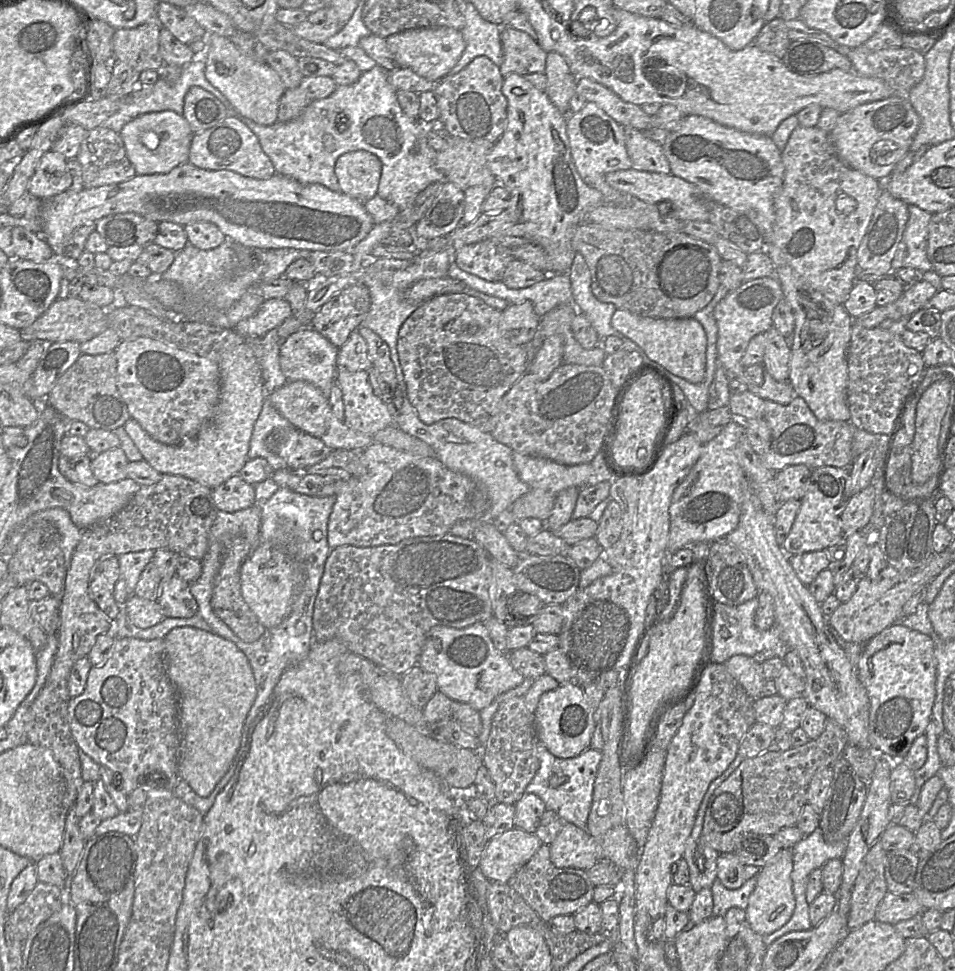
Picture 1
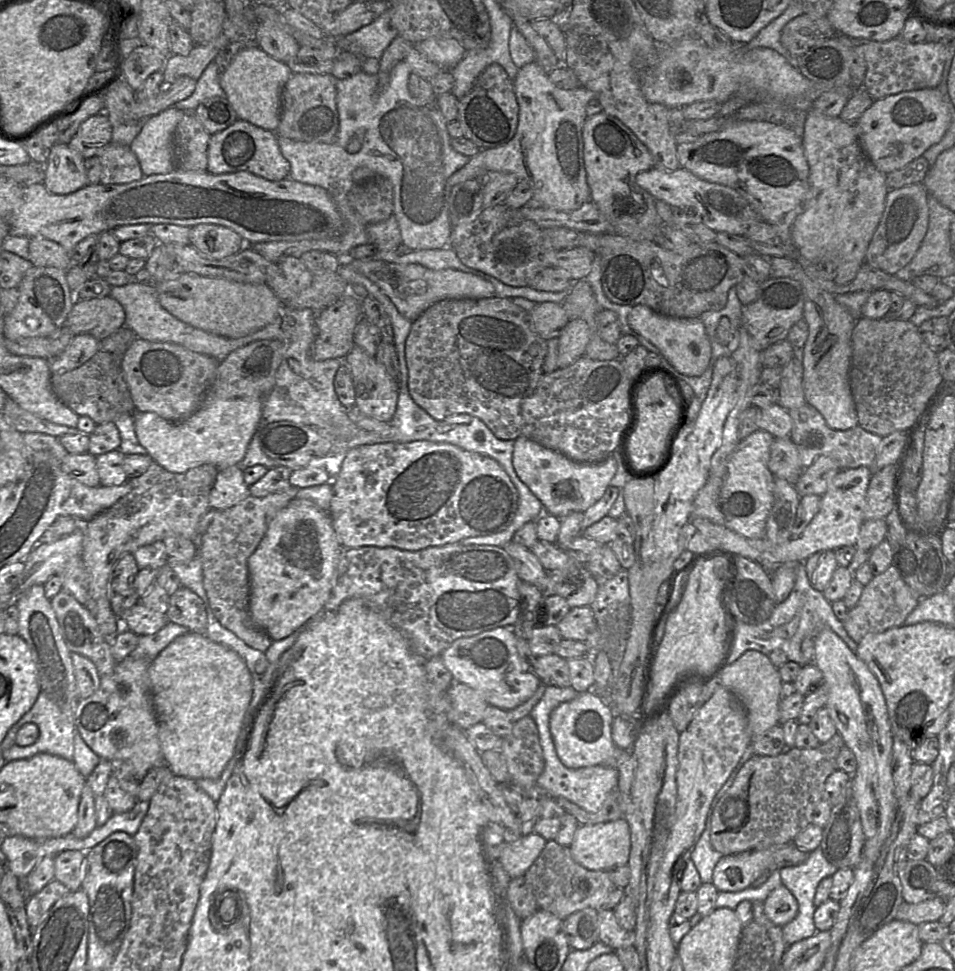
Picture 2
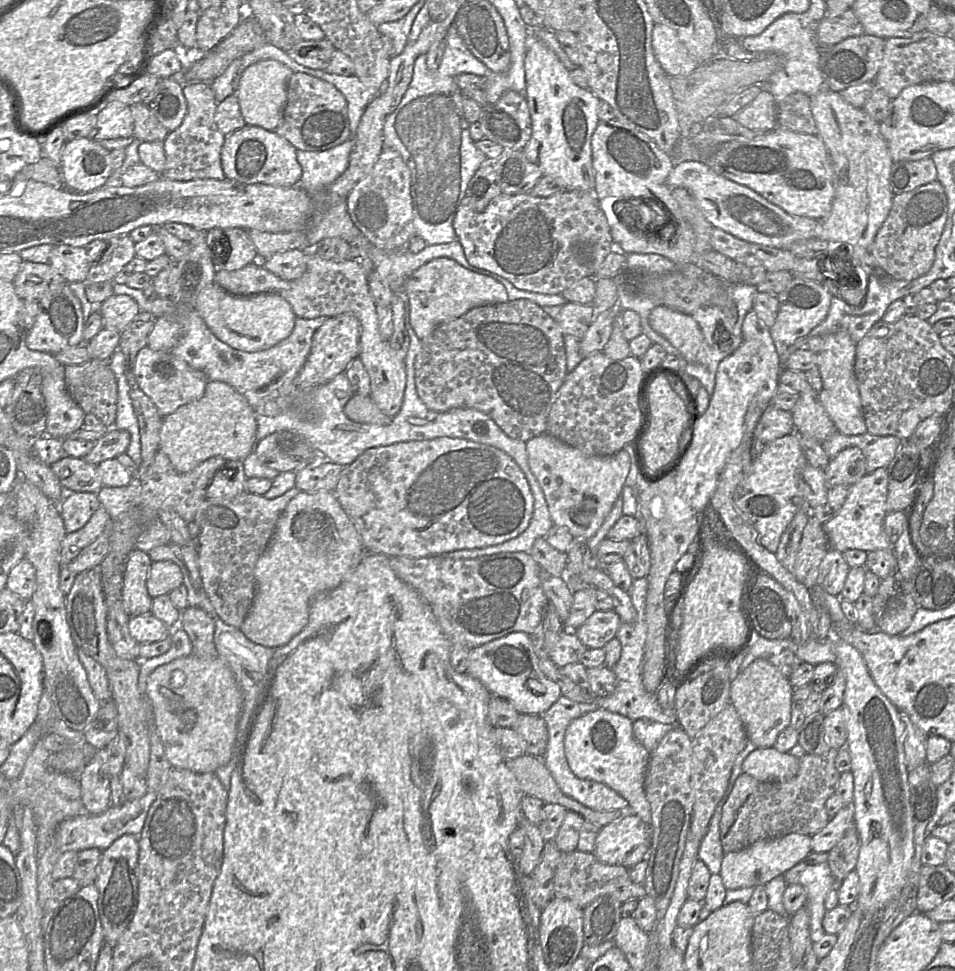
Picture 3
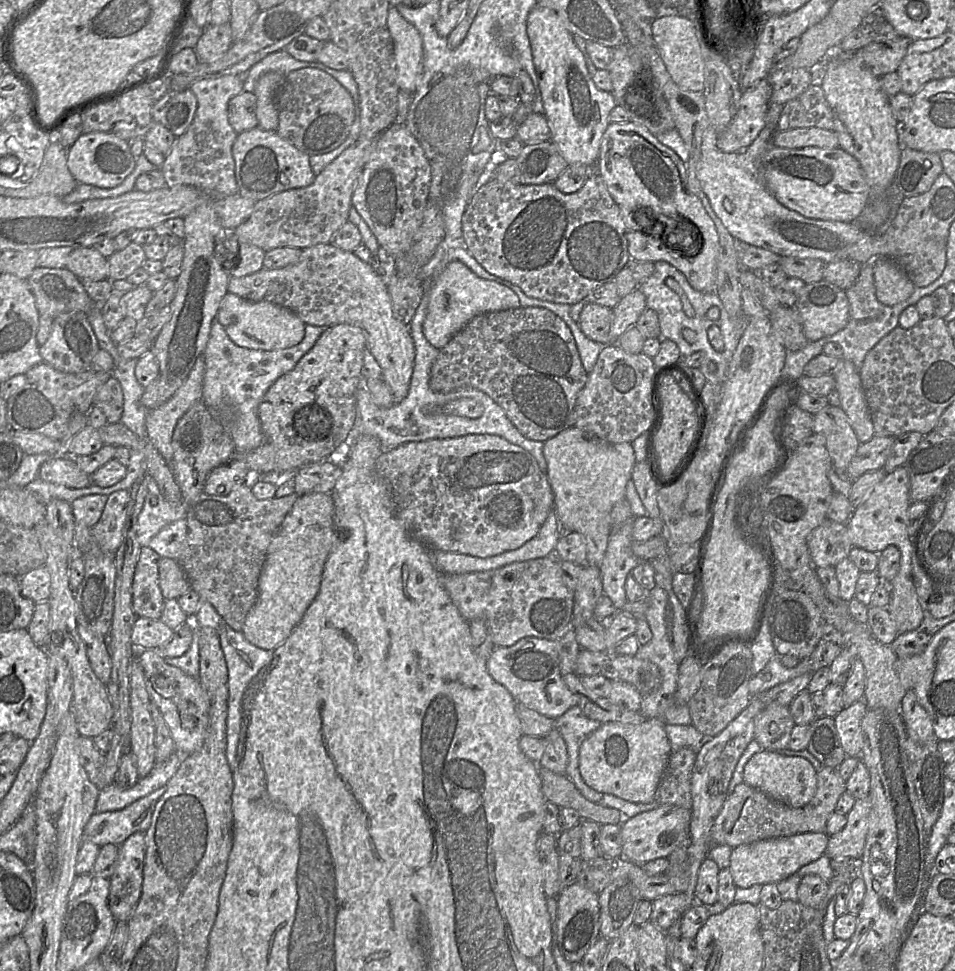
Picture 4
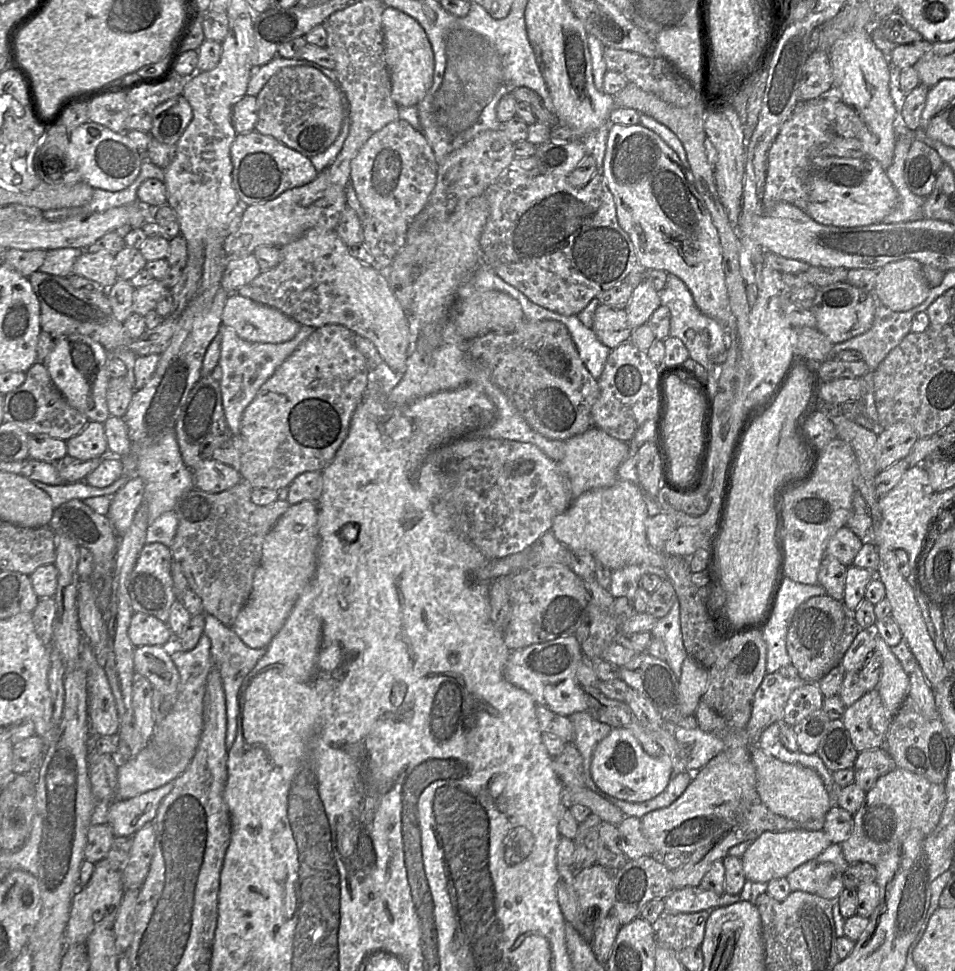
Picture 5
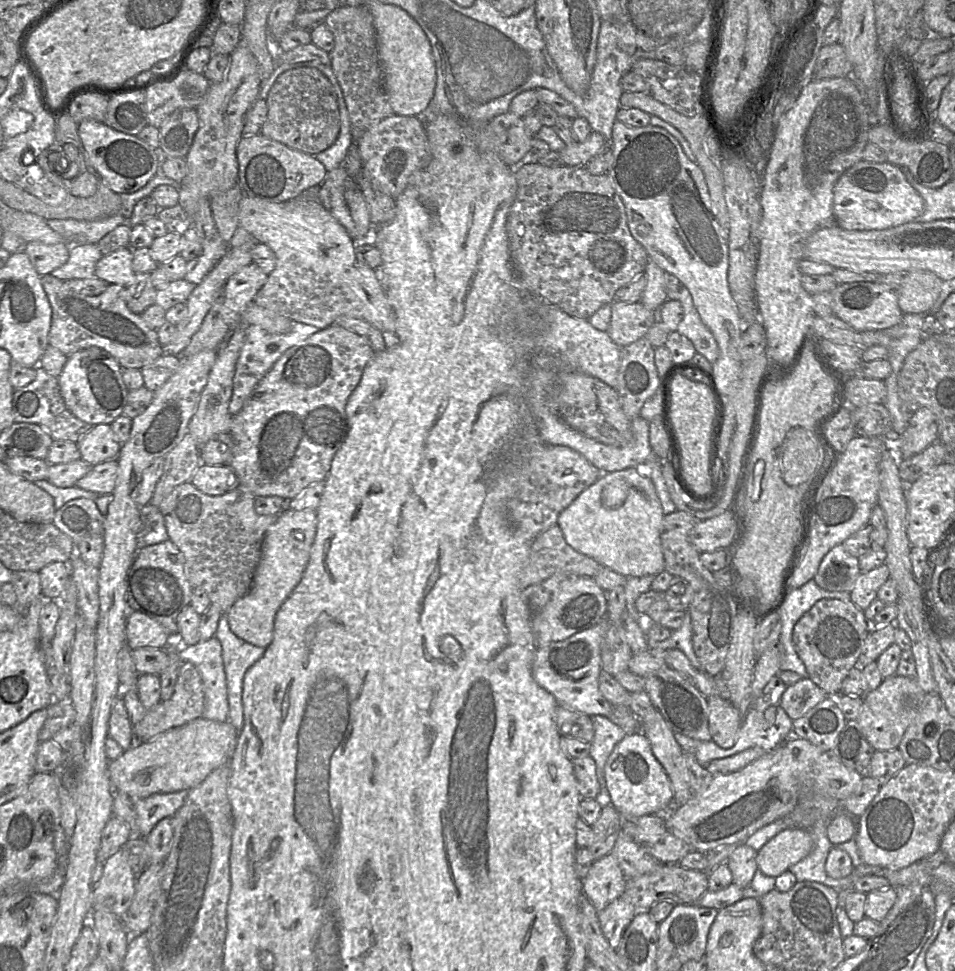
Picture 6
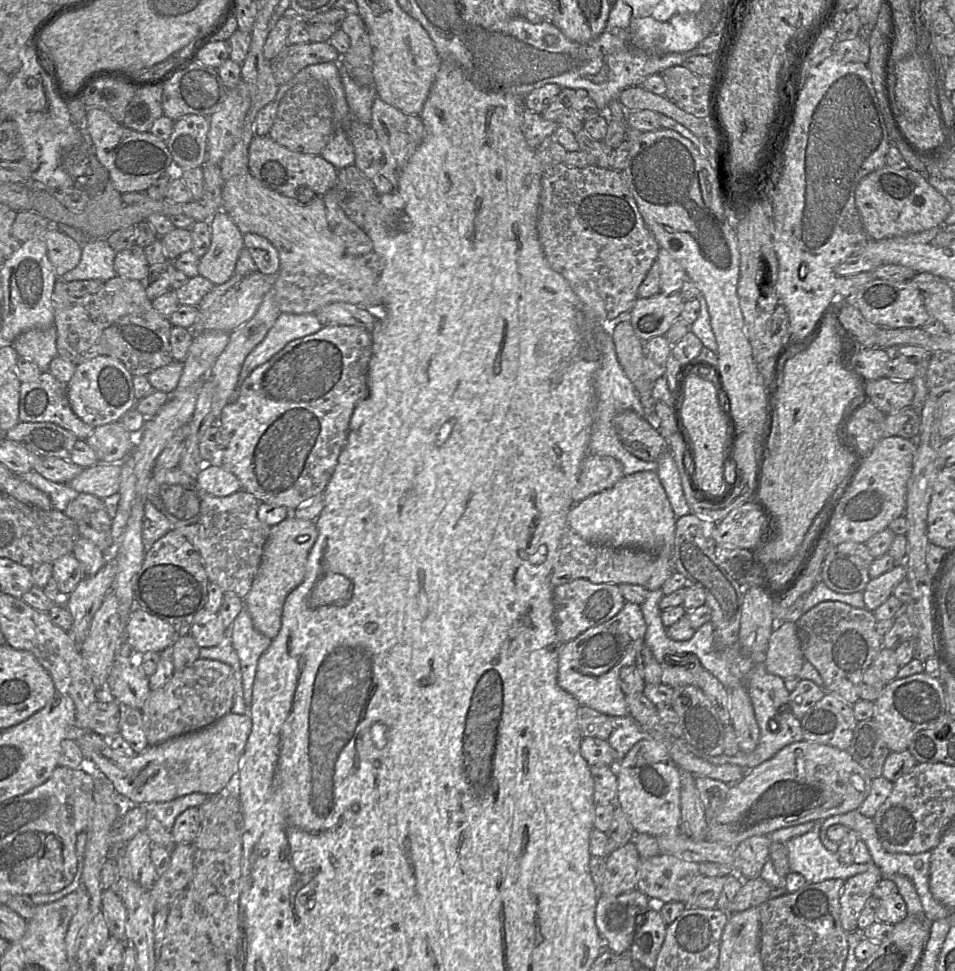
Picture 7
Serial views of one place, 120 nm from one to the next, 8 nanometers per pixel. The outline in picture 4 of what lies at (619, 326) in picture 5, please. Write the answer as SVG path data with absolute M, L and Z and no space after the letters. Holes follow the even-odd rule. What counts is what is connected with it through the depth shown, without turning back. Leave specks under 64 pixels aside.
M587 303L580 313L578 325L593 342L606 345L612 322L612 309L595 303Z

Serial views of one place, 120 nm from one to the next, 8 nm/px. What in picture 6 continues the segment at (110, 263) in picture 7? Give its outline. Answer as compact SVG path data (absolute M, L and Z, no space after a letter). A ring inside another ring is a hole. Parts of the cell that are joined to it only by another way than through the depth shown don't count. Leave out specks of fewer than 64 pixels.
M97 244L71 245L67 262L52 271L51 275L62 281L96 278L95 267L102 257Z

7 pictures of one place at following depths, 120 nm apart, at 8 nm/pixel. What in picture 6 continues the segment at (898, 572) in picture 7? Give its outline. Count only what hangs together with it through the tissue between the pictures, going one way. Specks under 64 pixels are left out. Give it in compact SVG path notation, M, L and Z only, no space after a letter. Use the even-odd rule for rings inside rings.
M882 564L867 572L861 572L850 591L851 601L860 609L866 609L870 603L877 599L879 587L890 578L886 565Z

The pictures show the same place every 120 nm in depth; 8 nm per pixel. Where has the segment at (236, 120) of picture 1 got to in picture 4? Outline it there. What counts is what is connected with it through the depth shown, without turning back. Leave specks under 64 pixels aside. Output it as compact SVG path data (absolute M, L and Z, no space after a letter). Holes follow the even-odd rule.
M260 127L243 131L237 134L231 153L238 194L253 201L260 201L281 191L306 187L314 180L309 156L297 150L275 131Z

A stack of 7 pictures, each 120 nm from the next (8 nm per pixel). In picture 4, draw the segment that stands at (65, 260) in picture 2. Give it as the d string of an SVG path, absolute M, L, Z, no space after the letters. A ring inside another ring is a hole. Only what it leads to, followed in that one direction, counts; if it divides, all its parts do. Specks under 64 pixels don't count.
M74 248L68 255L65 268L81 281L108 279L107 260L92 248Z

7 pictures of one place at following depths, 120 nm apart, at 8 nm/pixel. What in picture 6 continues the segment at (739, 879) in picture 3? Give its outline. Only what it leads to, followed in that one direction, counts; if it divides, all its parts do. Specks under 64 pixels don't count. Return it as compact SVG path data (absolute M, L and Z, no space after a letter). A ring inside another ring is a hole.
M787 828L757 851L758 870L776 878L804 859L812 848L813 840L807 830Z

